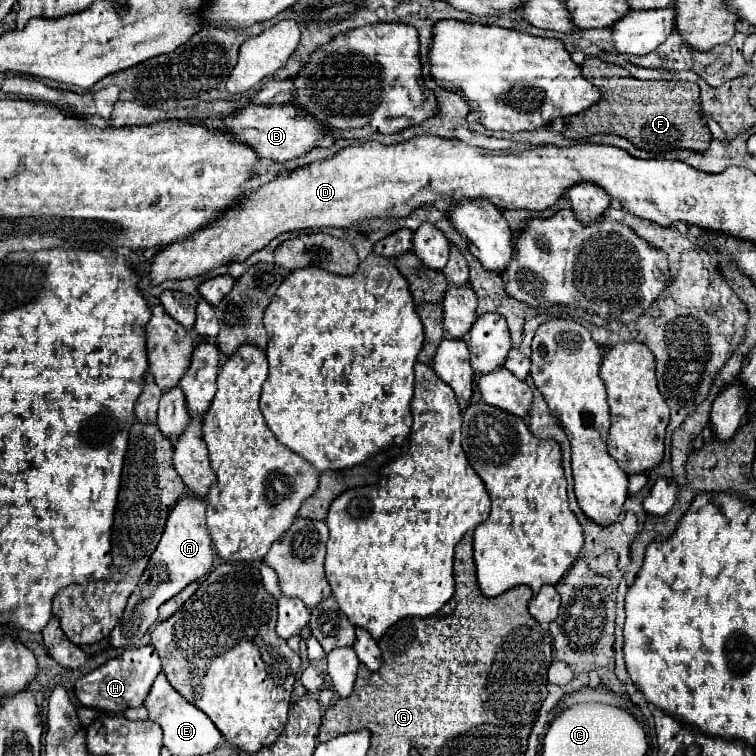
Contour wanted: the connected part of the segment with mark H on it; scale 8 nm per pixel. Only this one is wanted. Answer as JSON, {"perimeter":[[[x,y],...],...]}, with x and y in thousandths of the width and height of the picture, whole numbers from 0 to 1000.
{"perimeter":[[[202,853],[165,858],[163,866],[152,869],[152,872],[142,874],[139,880],[123,885],[120,890],[104,896],[97,906],[99,925],[110,935],[123,935],[123,938],[144,940],[144,943],[160,943],[168,935],[184,935],[189,930],[189,925],[194,922],[210,888],[213,888],[213,872]]]}

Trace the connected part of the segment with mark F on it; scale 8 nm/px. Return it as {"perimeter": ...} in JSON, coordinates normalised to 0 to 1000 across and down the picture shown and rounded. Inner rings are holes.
{"perimeter":[[[806,102],[806,104],[779,104],[792,120],[795,131],[776,147],[766,152],[755,152],[747,157],[745,181],[750,184],[774,184],[787,176],[811,176],[835,187],[843,197],[861,200],[861,202],[882,202],[890,197],[914,197],[930,200],[940,189],[940,176],[927,155],[927,134],[925,134],[925,115],[911,107],[845,107],[837,102]]]}

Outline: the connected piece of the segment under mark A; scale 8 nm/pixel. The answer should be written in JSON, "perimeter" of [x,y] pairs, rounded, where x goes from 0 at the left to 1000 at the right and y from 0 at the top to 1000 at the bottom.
{"perimeter":[[[245,655],[237,660],[237,668],[231,668],[231,673],[224,679],[216,710],[205,731],[200,734],[200,742],[181,774],[181,782],[171,790],[163,816],[147,835],[144,843],[147,856],[165,858],[181,853],[187,843],[194,837],[194,832],[208,821],[210,803],[221,792],[234,787],[239,779],[245,779],[250,771],[261,769],[263,763],[271,763],[279,755],[279,747],[282,747],[282,724],[271,694],[271,663],[255,655]]]}

